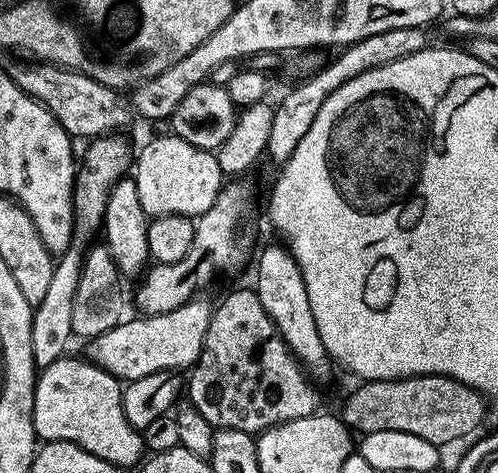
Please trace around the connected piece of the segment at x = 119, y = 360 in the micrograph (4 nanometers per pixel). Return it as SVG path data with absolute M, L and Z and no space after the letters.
M198 297L179 309L171 309L171 313L141 315L137 319L122 318L121 322L107 329L107 333L99 333L84 344L84 358L126 384L160 371L184 372L192 368L201 355L213 308L212 302Z

